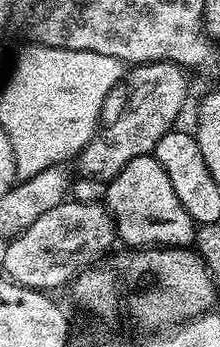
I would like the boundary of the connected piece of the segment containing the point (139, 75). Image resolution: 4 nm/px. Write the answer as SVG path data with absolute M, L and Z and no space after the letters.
M155 60L151 64L132 67L119 81L117 87L107 95L103 103L105 123L77 157L77 162L81 164L84 174L92 176L95 180L110 182L122 168L129 166L129 162L133 162L133 158L152 155L157 142L161 142L161 138L165 138L165 134L178 125L175 123L178 122L179 115L182 114L183 107L187 104L186 75L188 76L188 73L180 65L173 64L170 60Z

